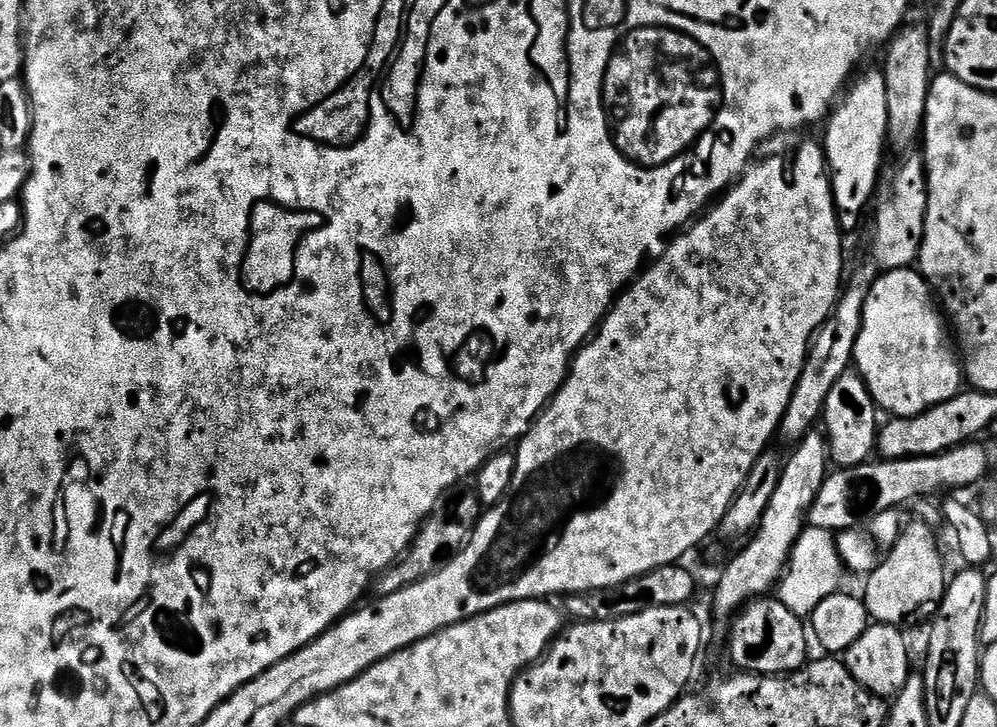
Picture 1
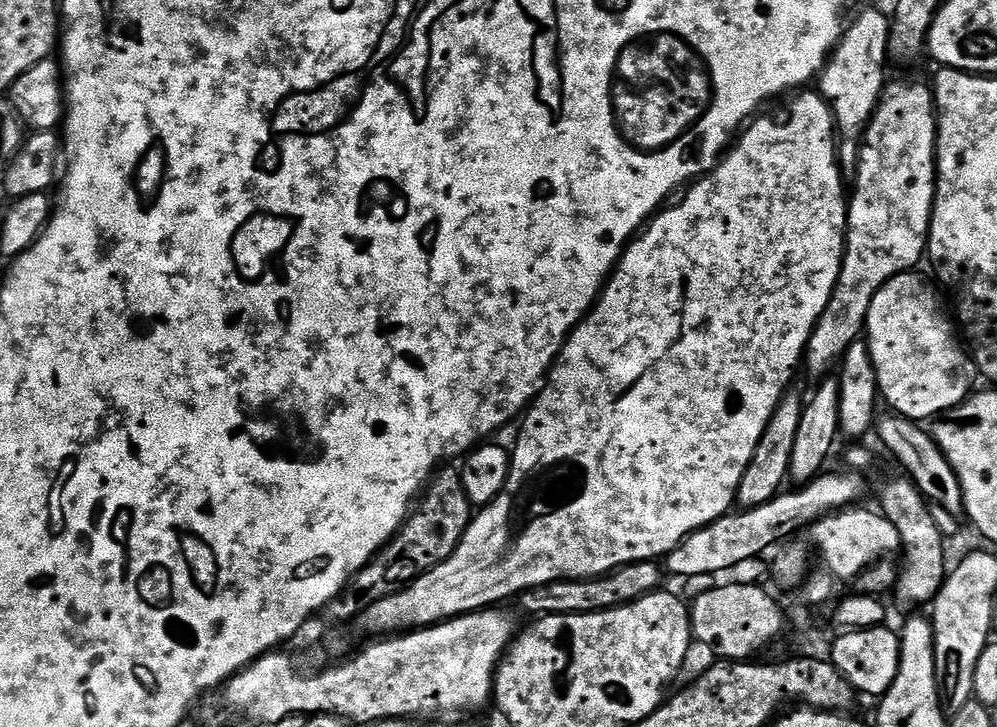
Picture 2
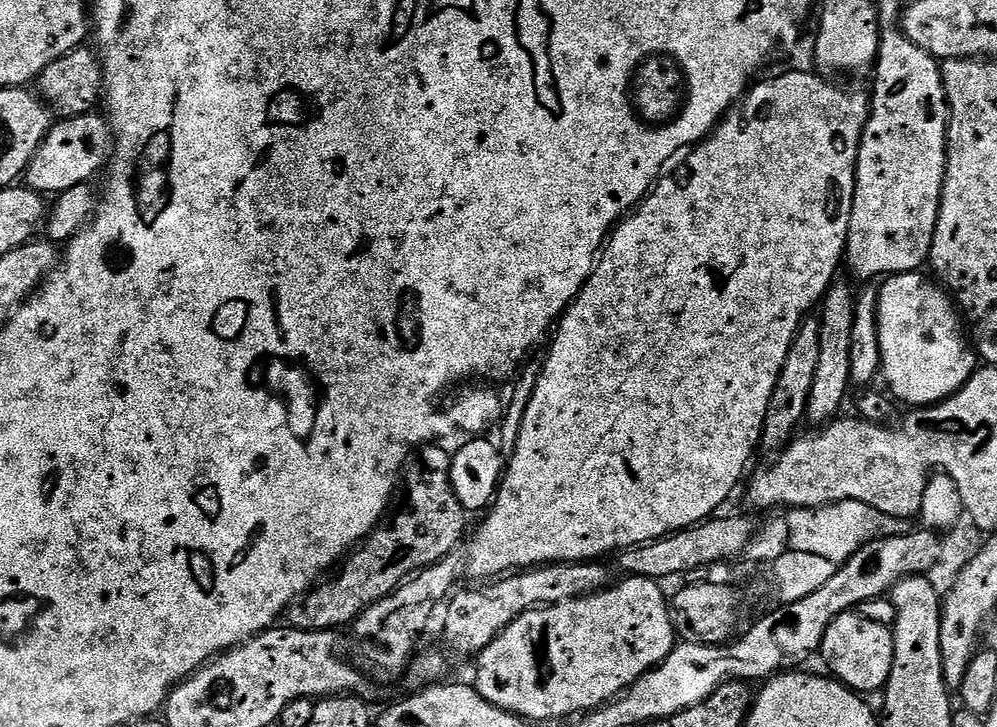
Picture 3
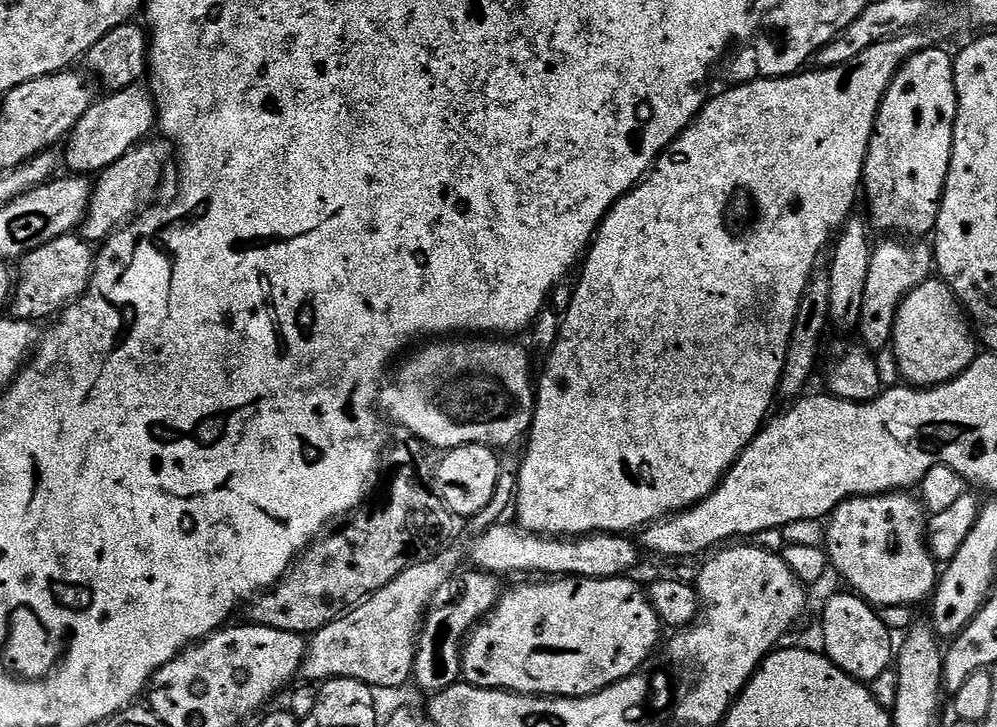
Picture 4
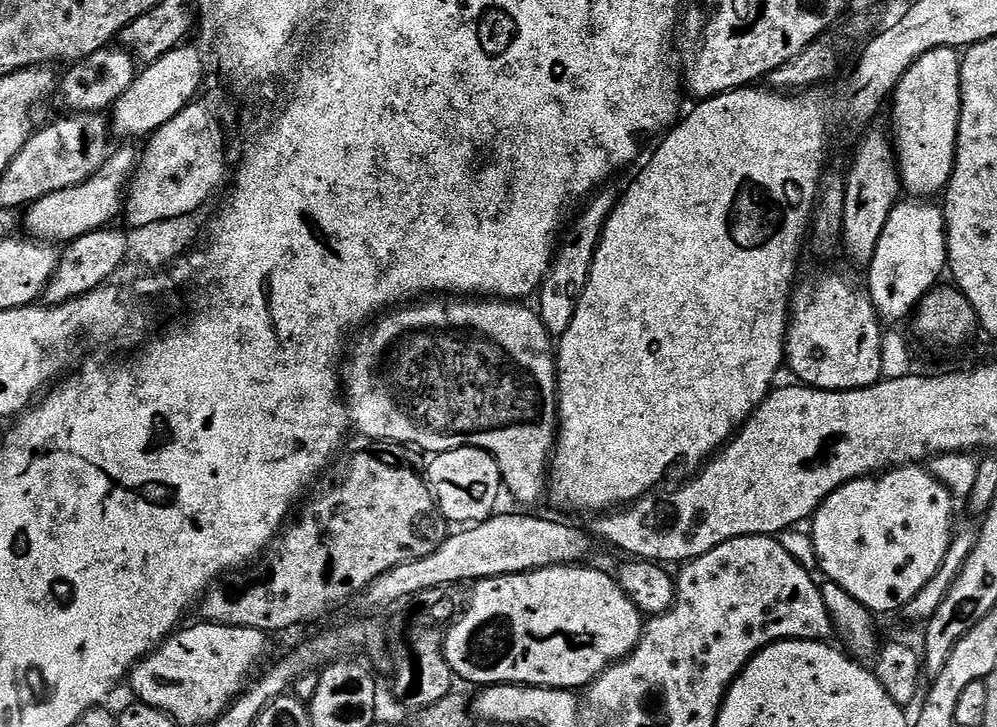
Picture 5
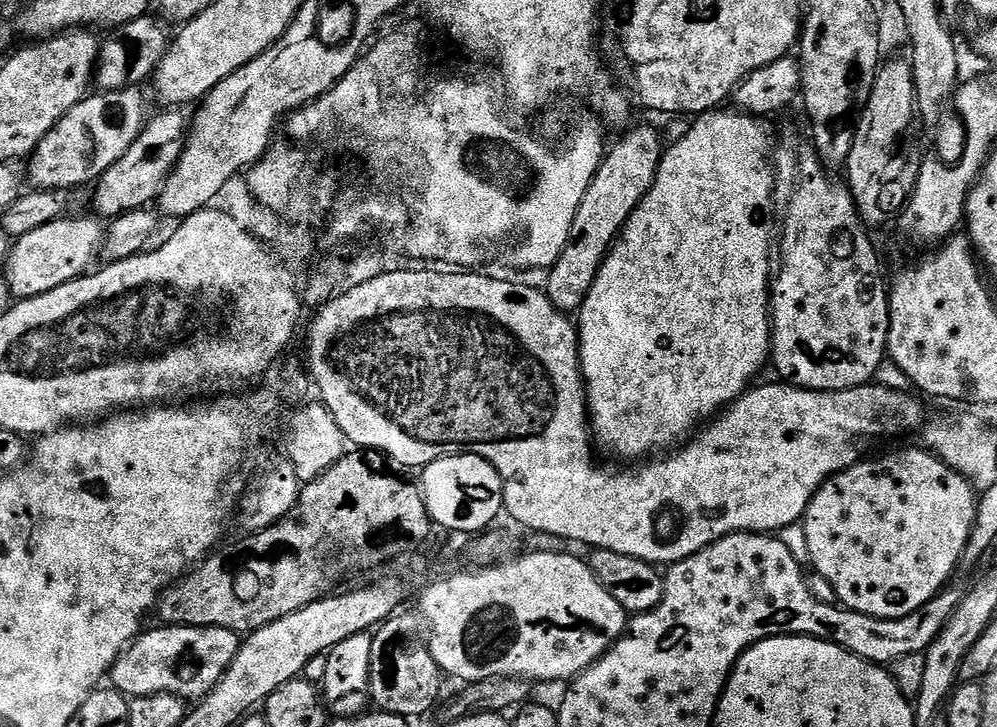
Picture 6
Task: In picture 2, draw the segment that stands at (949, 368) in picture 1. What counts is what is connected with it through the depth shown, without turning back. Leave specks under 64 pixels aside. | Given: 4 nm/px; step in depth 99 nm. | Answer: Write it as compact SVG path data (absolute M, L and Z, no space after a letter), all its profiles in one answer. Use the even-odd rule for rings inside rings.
M911 271L890 278L874 294L868 311L866 343L883 403L885 400L897 416L925 422L964 403L974 391L972 383L978 380L978 369L958 339L953 317L944 313L935 290L916 275Z

